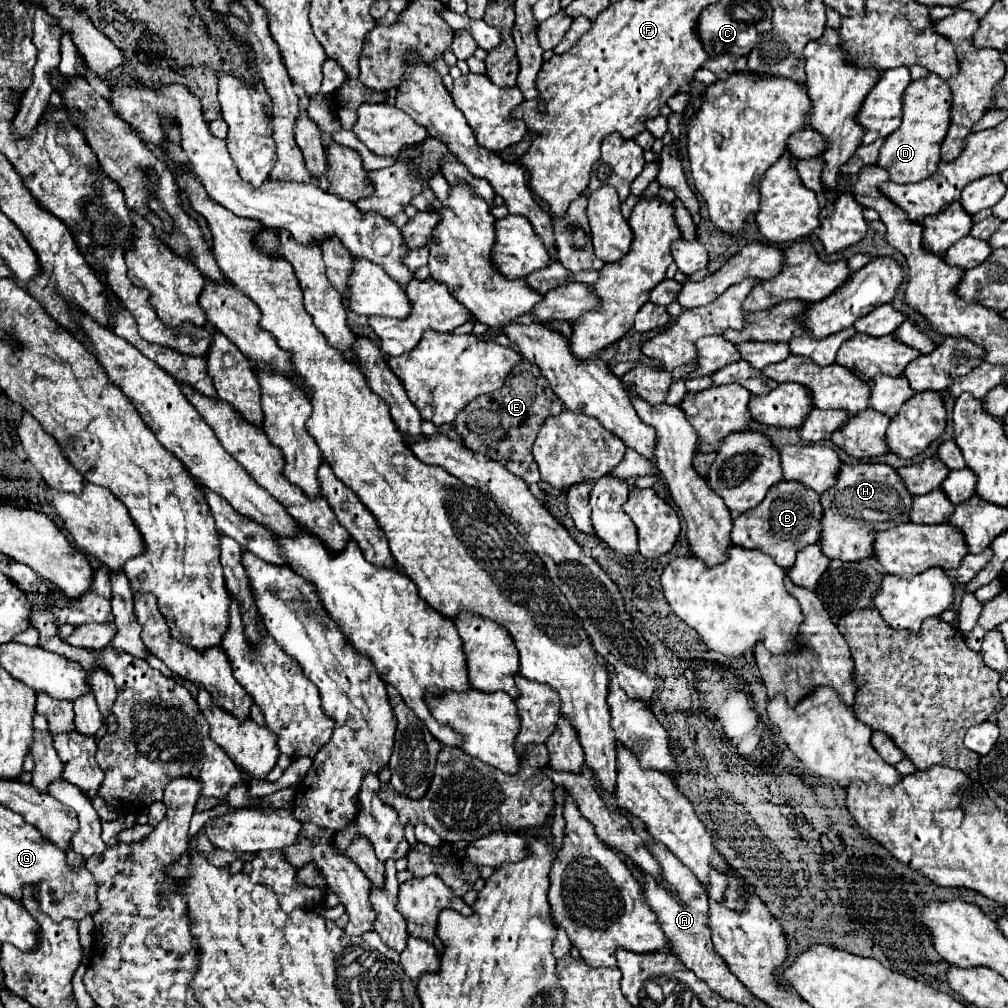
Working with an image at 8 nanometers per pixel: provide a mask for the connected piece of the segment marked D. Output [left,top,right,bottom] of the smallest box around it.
[877,75,951,183]

